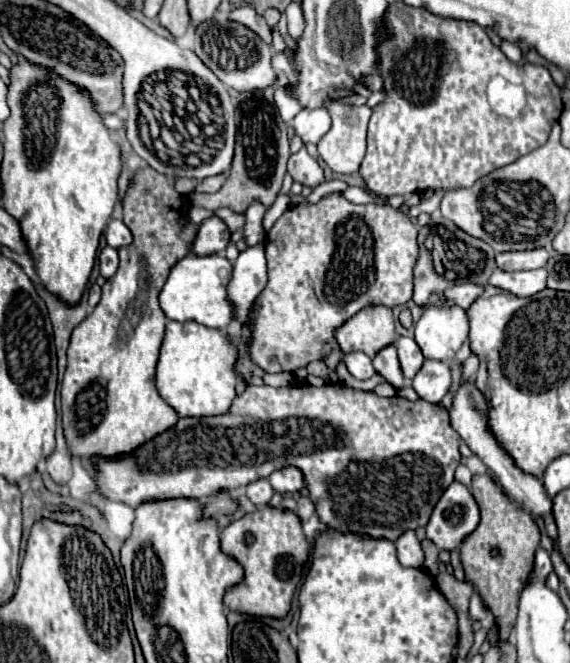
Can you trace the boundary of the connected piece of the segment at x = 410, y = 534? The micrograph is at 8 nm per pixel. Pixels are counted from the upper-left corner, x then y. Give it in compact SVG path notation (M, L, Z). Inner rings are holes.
M407 530L405 534L401 534L401 538L397 538L395 546L397 546L397 554L399 554L399 560L403 566L409 566L409 568L421 568L423 566L425 556L423 556L421 544L419 544L413 530Z

